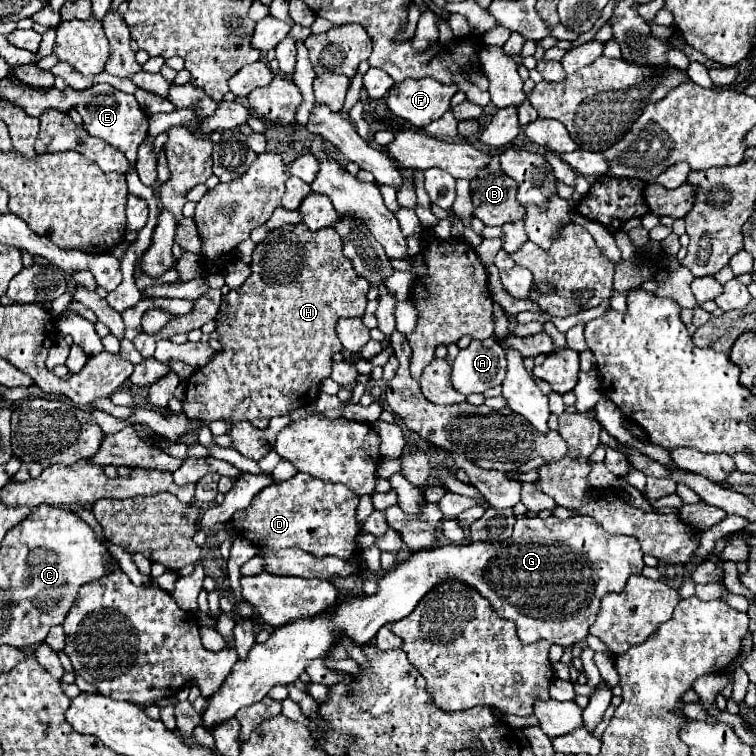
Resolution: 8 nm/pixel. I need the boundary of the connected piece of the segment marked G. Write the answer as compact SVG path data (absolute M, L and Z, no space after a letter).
M524 516L518 518L514 536L506 542L444 544L412 554L380 578L374 596L350 598L340 602L330 614L290 622L274 630L264 644L256 644L250 650L250 658L246 662L236 662L232 674L210 696L202 722L206 730L212 730L234 718L240 708L260 702L272 686L298 680L306 662L324 658L340 634L348 634L358 646L368 644L384 624L406 618L416 608L418 600L446 578L458 578L480 590L498 616L516 622L522 642L532 644L536 640L548 640L552 644L572 646L588 636L602 594L622 590L626 578L630 574L640 574L642 568L644 560L636 538L606 534L594 520L582 516L566 520L556 516Z

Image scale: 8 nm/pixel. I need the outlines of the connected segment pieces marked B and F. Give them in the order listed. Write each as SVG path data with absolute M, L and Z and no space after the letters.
M490 168L478 170L478 178L470 180L470 188L472 188L474 216L482 220L486 226L502 226L506 222L516 222L524 218L524 206L518 206L516 202L518 186L502 170L490 170Z
M432 78L404 80L390 88L386 106L398 118L408 120L416 128L422 128L438 120L450 108L450 98L456 92L456 86L442 86Z

